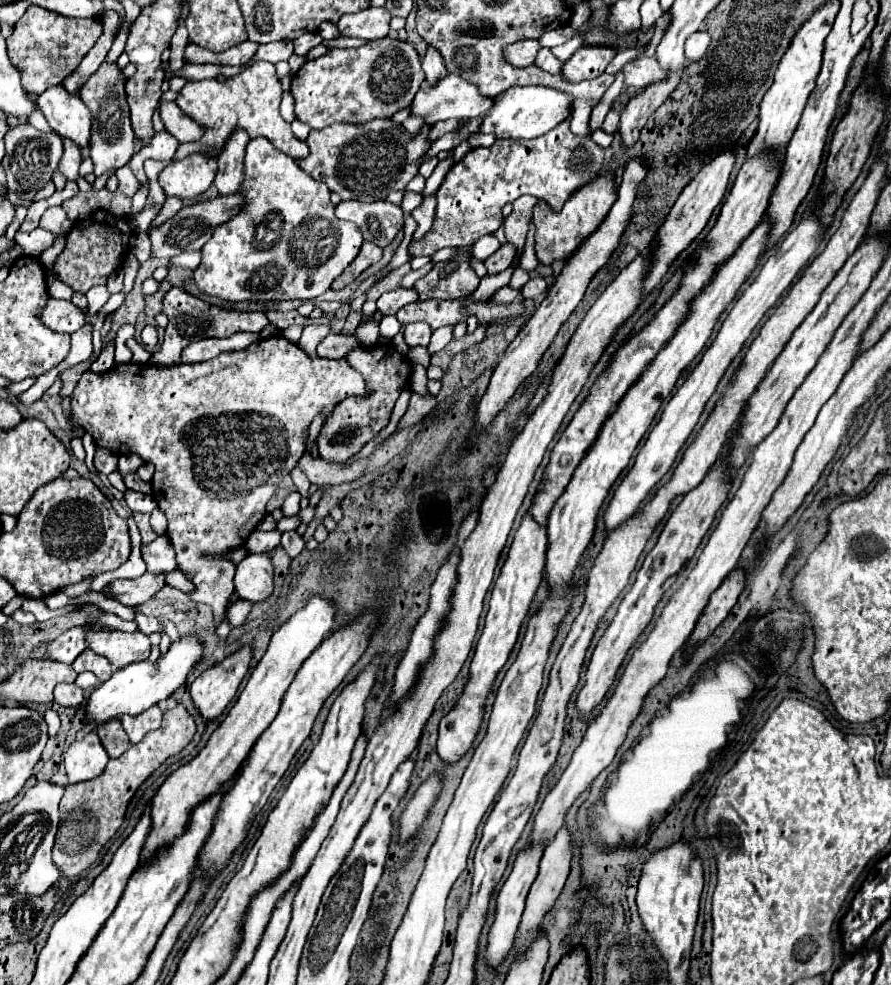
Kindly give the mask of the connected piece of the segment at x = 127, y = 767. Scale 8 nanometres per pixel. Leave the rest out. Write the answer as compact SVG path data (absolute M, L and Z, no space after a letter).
M177 704L173 710L163 714L163 724L159 730L149 732L139 744L133 744L121 758L109 760L105 772L99 778L73 784L65 788L65 794L59 804L61 822L55 846L53 846L53 864L65 878L75 878L83 870L87 870L99 856L101 848L117 834L123 824L127 806L139 786L171 756L179 754L195 734L195 722L187 714L187 710Z

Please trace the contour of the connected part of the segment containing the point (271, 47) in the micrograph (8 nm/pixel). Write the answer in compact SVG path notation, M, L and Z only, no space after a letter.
M293 41L271 42L269 44L260 45L255 55L249 63L264 60L277 64L280 61L287 61L293 54Z

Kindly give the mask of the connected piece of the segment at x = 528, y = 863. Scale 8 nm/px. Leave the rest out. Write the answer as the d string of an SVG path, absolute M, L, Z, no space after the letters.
M529 844L529 846L525 846L525 848L517 854L515 864L513 864L513 870L511 870L509 878L505 880L505 884L503 884L499 896L497 896L497 914L495 914L495 922L493 922L493 926L491 926L491 932L489 932L489 944L487 944L487 954L485 954L489 966L493 966L493 968L497 968L497 966L505 960L507 952L509 952L511 946L513 946L515 932L517 932L517 926L519 926L519 922L521 922L521 914L523 914L523 910L525 910L525 898L527 898L527 894L529 894L531 884L533 884L535 878L537 878L541 854L543 854L543 844Z

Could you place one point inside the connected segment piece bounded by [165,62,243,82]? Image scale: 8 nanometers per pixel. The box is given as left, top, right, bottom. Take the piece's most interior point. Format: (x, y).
(189, 71)

